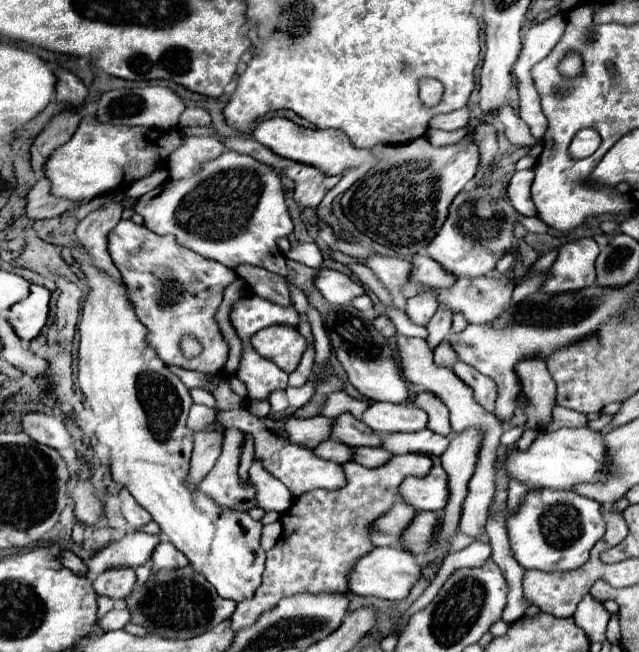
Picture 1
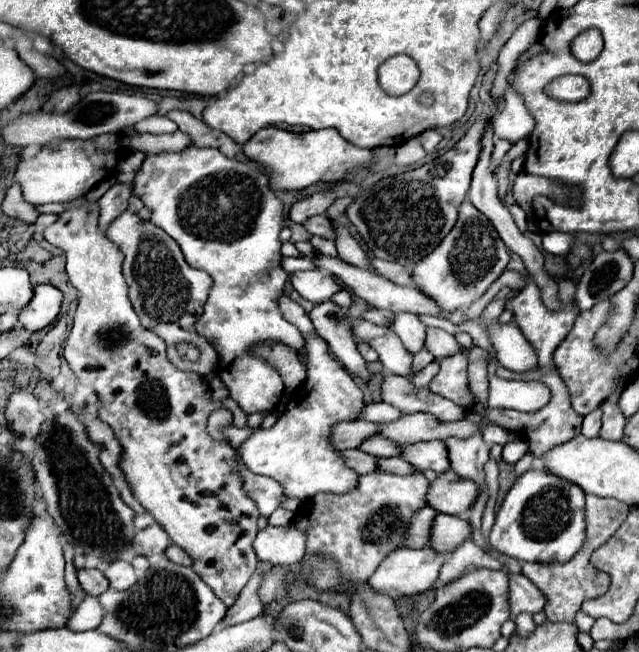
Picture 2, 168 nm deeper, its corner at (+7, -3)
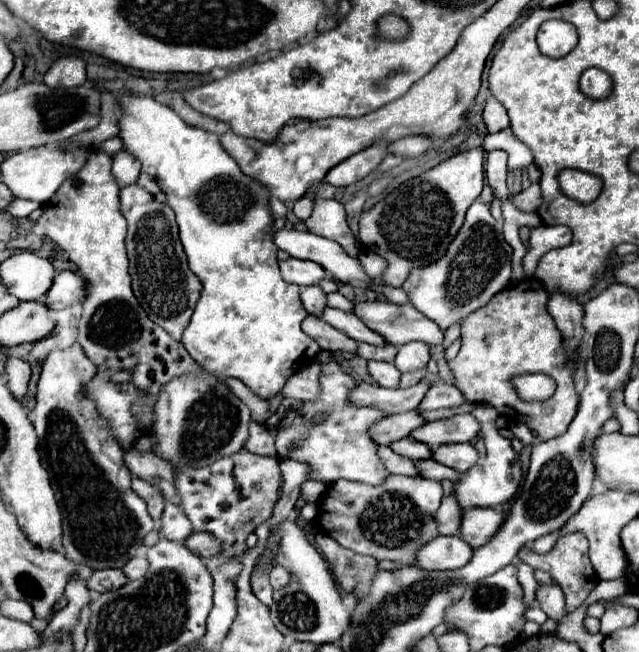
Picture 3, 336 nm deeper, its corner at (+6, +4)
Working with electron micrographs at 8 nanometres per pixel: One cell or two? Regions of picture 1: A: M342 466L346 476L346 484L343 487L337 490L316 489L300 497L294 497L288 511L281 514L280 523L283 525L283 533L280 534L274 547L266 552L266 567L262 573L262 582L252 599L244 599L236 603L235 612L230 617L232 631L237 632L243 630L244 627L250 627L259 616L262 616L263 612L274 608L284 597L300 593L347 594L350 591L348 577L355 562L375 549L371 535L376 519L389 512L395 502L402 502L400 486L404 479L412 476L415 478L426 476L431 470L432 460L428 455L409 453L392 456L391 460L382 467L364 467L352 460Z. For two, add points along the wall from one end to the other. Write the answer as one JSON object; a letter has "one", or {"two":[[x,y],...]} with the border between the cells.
{"A":"one"}

